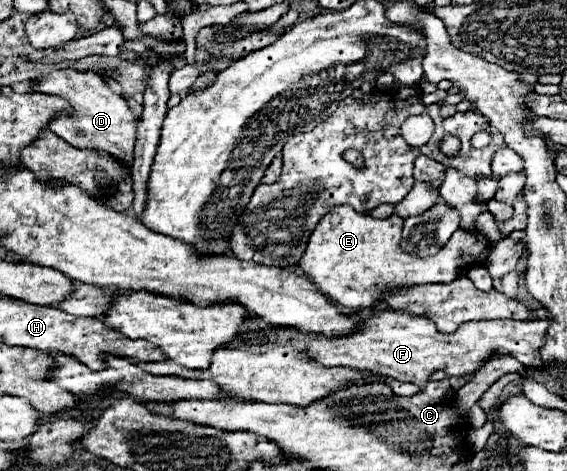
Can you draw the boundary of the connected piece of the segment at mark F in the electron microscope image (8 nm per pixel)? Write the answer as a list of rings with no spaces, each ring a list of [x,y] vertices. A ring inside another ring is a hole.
[[[375,310],[365,322],[357,326],[357,330],[349,336],[339,338],[315,338],[309,342],[307,352],[309,358],[315,358],[315,362],[323,366],[349,366],[355,370],[371,370],[375,374],[391,376],[401,382],[413,382],[419,388],[427,384],[427,376],[433,370],[443,370],[447,376],[465,376],[473,374],[491,354],[511,354],[515,356],[523,366],[535,368],[541,364],[539,348],[543,346],[543,336],[547,332],[549,320],[483,320],[483,322],[465,322],[459,326],[459,330],[451,334],[443,334],[435,328],[433,322],[429,322],[423,316],[415,316],[407,310]]]

